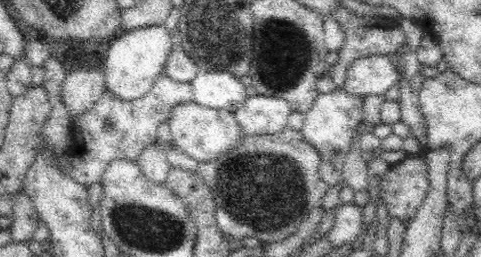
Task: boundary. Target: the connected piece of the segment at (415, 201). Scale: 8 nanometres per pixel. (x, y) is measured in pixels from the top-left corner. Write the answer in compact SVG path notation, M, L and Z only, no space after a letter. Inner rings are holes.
M424 153L406 156L391 166L379 184L389 220L398 219L406 229L428 192L427 162L424 157Z

